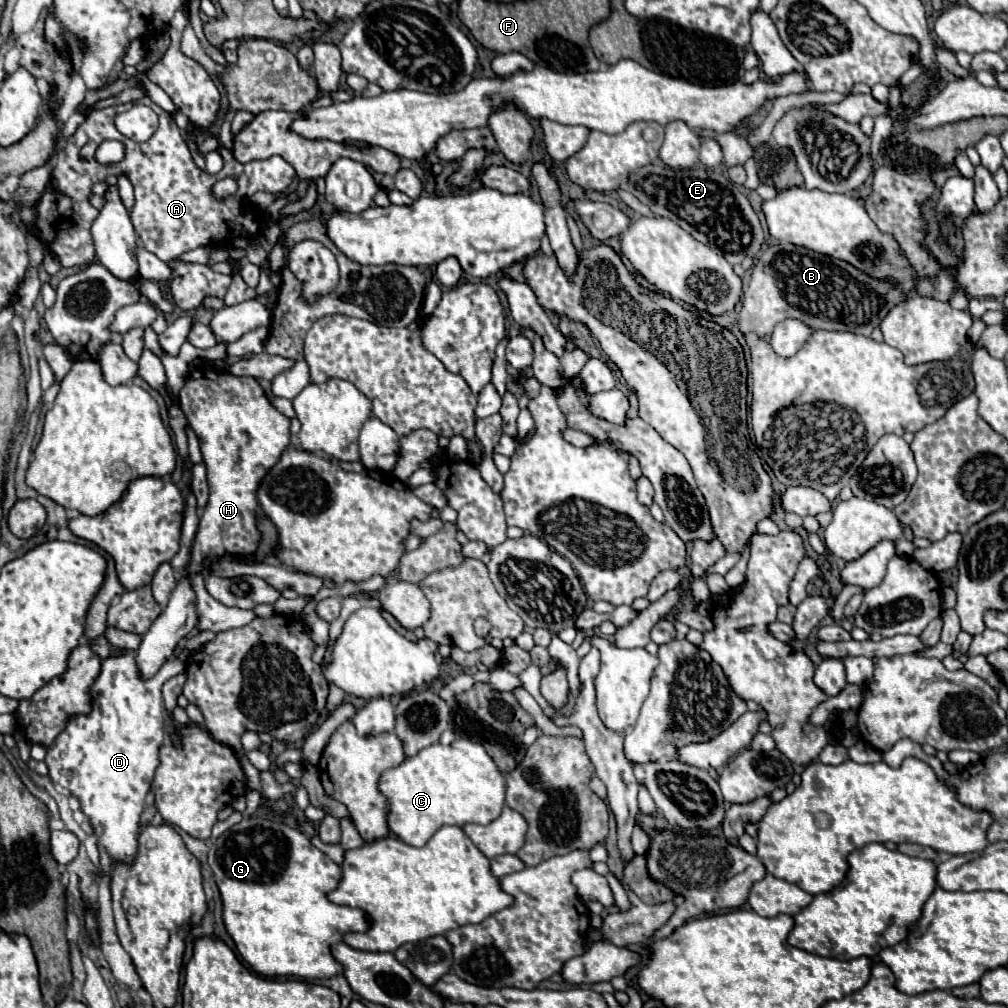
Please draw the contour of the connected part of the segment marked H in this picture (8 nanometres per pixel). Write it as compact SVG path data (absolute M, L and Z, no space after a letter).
M196 368L180 390L180 406L200 440L202 458L208 470L210 498L202 510L198 534L192 546L192 572L204 570L204 556L242 554L256 550L260 534L256 528L256 488L266 472L278 462L290 444L290 420L266 398L264 388L252 376L234 376Z

